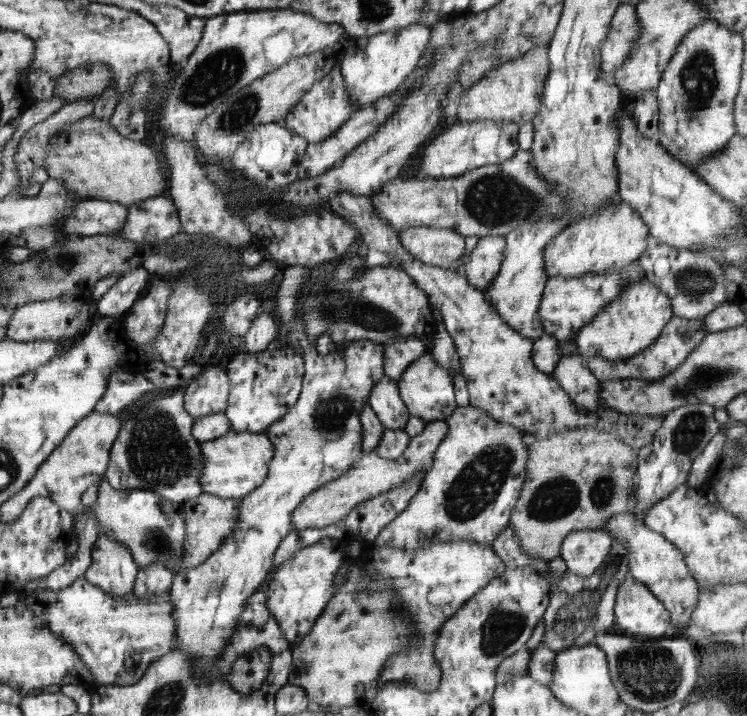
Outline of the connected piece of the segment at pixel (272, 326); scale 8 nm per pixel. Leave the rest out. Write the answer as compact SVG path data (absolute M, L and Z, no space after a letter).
M258 313L248 332L242 336L244 346L249 353L259 353L266 350L268 344L277 335L279 322L275 313Z

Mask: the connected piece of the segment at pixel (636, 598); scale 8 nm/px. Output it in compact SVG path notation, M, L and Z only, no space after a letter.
M632 575L618 585L616 626L629 636L658 636L665 638L671 622L668 609L646 585Z

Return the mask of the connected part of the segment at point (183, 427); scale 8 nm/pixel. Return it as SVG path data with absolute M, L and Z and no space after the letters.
M155 386L152 392L148 392L142 396L142 398L138 399L138 401L134 402L121 412L118 412L115 416L121 422L121 432L118 433L118 438L114 441L112 446L112 452L110 453L109 460L109 468L106 469L105 478L116 490L118 489L144 489L150 490L162 495L162 497L166 497L166 499L170 499L172 502L179 502L187 504L194 497L200 496L204 490L202 490L202 484L198 477L200 477L200 469L202 469L202 443L198 442L196 438L193 436L193 422L195 421L193 415L189 413L185 409L184 398L185 398L185 389L182 387L178 387L178 389L174 389L174 391L168 390L160 390Z

